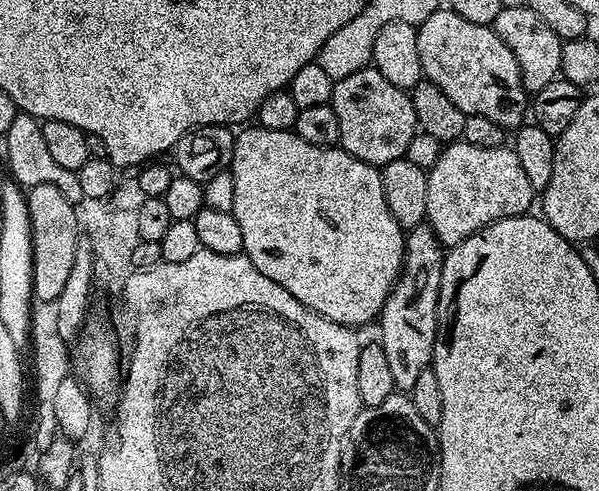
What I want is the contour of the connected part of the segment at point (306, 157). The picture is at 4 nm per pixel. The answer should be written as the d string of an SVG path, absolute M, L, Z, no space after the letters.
M252 127L244 128L235 133L235 146L233 147L233 159L229 172L233 175L233 207L231 212L241 226L241 239L243 240L243 253L268 279L273 283L281 283L293 299L297 299L305 307L309 307L317 315L329 319L333 323L360 327L367 325L378 318L383 309L385 299L389 291L395 286L399 272L403 269L403 238L405 231L393 219L393 211L389 211L389 203L385 203L385 187L381 183L381 172L376 166L365 163L353 155L349 155L341 147L326 149L325 147L313 147L313 143L305 143L294 131L269 131Z

